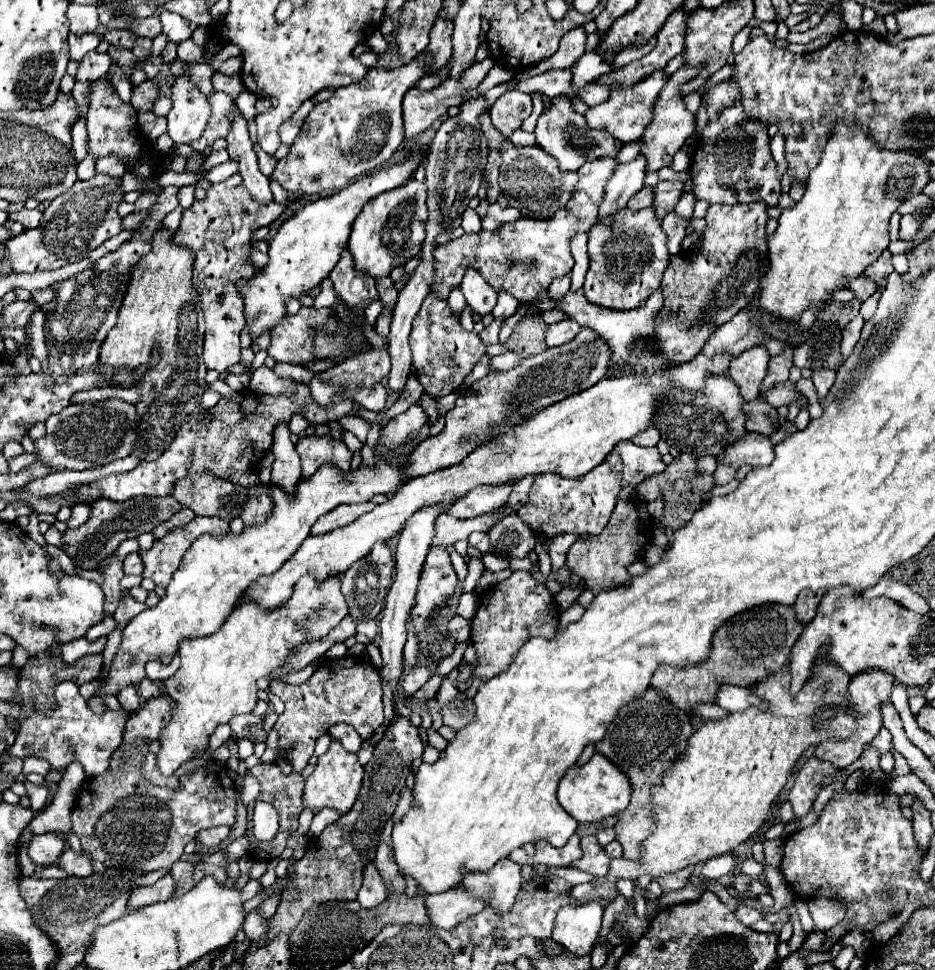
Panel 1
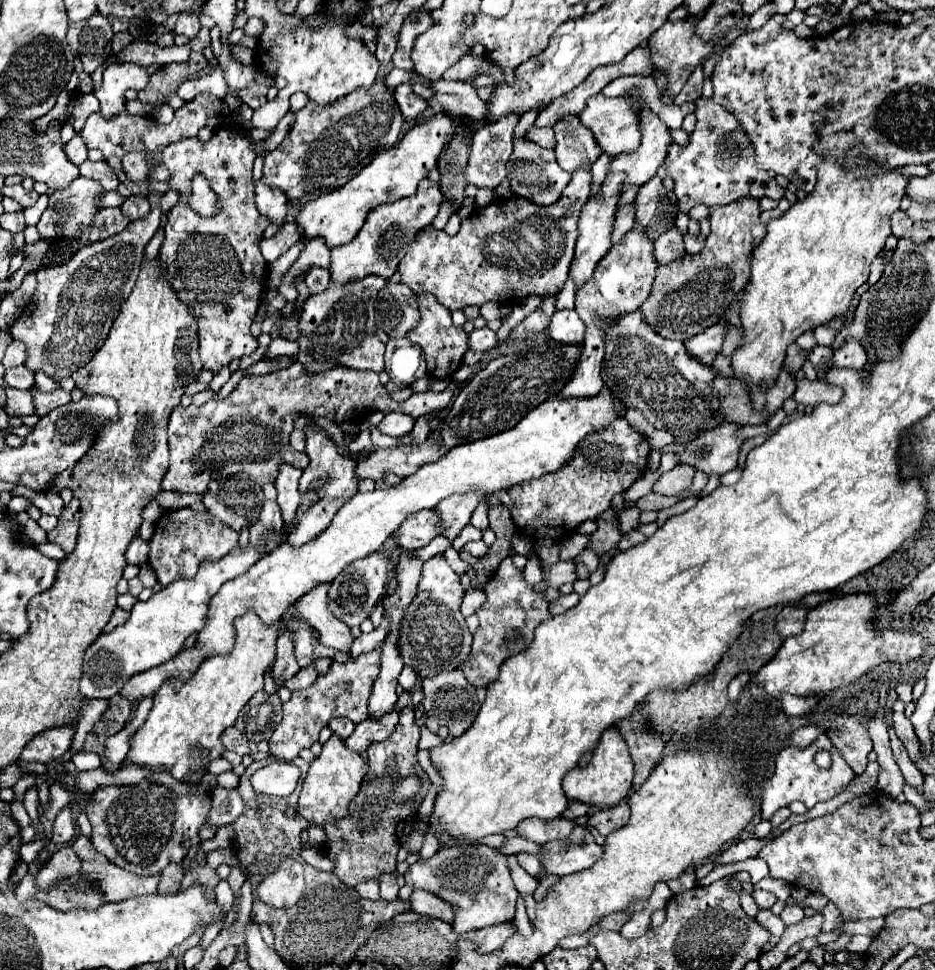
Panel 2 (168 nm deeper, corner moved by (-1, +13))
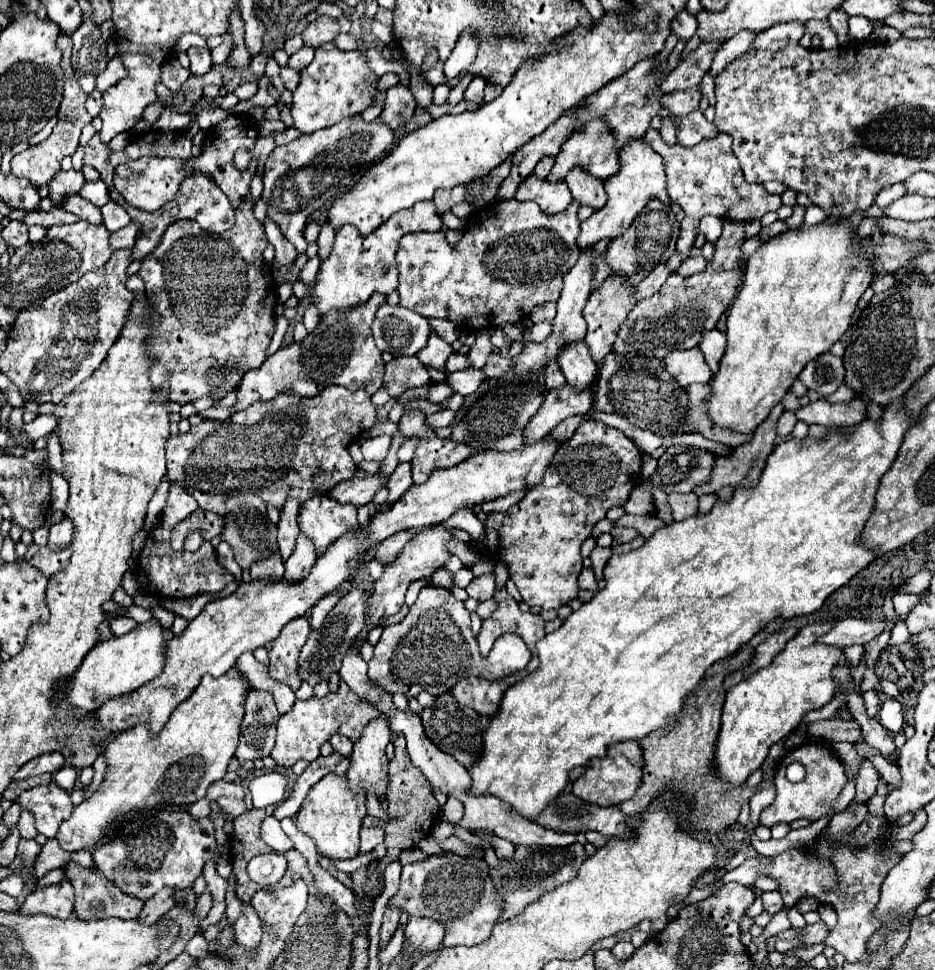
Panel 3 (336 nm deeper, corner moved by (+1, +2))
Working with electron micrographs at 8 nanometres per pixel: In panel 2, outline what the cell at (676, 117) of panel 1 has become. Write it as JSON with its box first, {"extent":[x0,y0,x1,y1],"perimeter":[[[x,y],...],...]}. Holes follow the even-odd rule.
{"extent":[610,108,672,186],"perimeter":[[[642,108],[642,140],[632,152],[614,158],[610,172],[626,172],[624,186],[642,186],[656,176],[658,166],[666,160],[672,144],[670,128],[652,110]]]}

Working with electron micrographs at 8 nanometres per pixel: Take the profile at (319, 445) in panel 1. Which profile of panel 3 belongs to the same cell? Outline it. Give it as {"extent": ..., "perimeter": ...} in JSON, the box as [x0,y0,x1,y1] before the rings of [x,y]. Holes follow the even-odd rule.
{"extent":[300,493,358,555],"perimeter":[[[316,493],[302,505],[300,531],[314,543],[316,555],[324,555],[328,547],[346,533],[354,533],[358,527],[354,505],[336,505],[324,493]]]}

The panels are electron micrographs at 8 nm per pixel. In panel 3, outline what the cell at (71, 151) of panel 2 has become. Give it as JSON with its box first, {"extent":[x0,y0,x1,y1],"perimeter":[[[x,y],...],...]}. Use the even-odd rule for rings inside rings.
{"extent":[50,171,84,205],"perimeter":[[[60,171],[54,181],[50,181],[50,199],[54,205],[62,205],[64,197],[78,193],[84,185],[84,175],[78,171]]]}

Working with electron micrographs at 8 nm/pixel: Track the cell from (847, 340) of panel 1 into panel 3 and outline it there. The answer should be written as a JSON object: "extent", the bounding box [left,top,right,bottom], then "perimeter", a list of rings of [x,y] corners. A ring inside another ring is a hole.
{"extent":[824,385,856,403],"perimeter":[[[840,385],[836,393],[824,397],[828,403],[846,403],[846,401],[852,401],[856,397],[856,393],[852,389],[848,389],[846,385]]]}

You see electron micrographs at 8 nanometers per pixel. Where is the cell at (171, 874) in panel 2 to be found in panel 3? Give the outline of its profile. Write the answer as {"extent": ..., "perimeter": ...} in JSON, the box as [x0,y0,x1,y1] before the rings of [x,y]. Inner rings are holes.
{"extent":[138,887,174,925],"perimeter":[[[164,887],[160,893],[156,893],[152,899],[148,899],[138,919],[140,919],[144,925],[154,925],[164,913],[168,913],[168,911],[174,907],[172,893],[174,893],[172,889]]]}

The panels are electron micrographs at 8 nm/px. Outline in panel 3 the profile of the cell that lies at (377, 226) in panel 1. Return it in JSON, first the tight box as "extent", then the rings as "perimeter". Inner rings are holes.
{"extent":[310,201,442,315],"perimeter":[[[424,201],[408,211],[396,213],[392,219],[380,225],[380,229],[374,229],[366,237],[362,237],[352,225],[342,225],[336,233],[332,253],[320,265],[316,283],[310,291],[310,303],[318,307],[320,315],[326,315],[330,311],[352,309],[360,303],[366,303],[374,293],[390,295],[398,287],[398,271],[394,255],[400,237],[414,231],[440,231],[440,227],[442,219],[440,215],[436,215],[432,201]]]}

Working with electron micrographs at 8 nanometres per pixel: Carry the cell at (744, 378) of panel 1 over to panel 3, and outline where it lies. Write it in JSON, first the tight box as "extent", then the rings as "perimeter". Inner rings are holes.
{"extent":[698,329,726,373],"perimeter":[[[712,329],[712,331],[706,331],[702,335],[702,341],[698,343],[698,349],[702,351],[708,367],[712,369],[712,373],[716,373],[718,369],[718,363],[726,351],[726,337],[722,331],[718,329]]]}

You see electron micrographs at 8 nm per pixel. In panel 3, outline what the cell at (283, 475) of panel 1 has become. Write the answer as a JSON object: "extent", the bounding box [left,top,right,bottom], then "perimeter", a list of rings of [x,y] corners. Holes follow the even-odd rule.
{"extent":[278,501,300,561],"perimeter":[[[286,501],[284,511],[280,513],[280,523],[278,523],[278,541],[280,541],[280,555],[286,561],[294,549],[296,549],[296,539],[300,535],[298,527],[298,515],[300,515],[300,503],[298,501]]]}

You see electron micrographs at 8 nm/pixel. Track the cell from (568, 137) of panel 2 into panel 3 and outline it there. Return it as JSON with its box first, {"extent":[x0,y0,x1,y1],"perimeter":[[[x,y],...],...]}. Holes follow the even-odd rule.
{"extent":[566,169,606,211],"perimeter":[[[576,169],[576,173],[570,173],[566,177],[566,183],[568,183],[568,189],[570,189],[574,201],[578,201],[580,205],[588,205],[594,211],[598,211],[606,205],[604,183],[594,181],[594,177],[588,177],[588,173],[580,173],[580,169]]]}

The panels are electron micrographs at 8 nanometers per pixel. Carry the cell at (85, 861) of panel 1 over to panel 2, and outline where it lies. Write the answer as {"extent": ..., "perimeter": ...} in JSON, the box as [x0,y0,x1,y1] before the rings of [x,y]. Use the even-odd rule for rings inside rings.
{"extent":[36,846,82,890],"perimeter":[[[72,846],[60,848],[58,852],[52,854],[52,858],[48,860],[48,864],[44,866],[44,872],[42,870],[38,872],[38,876],[36,876],[38,888],[48,890],[54,884],[54,880],[66,878],[70,874],[78,874],[80,866],[82,866],[82,860],[76,856],[76,852],[72,850]]]}

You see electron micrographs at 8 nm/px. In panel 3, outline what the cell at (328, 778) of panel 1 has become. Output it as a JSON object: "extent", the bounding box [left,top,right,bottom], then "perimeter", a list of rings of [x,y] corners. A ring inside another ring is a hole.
{"extent":[294,773,366,859],"perimeter":[[[330,773],[310,789],[294,821],[298,819],[296,827],[316,843],[318,853],[322,857],[352,859],[360,851],[360,827],[364,817],[366,817],[366,801],[360,801],[360,797],[352,797],[352,793],[348,793],[348,781],[344,781],[344,777],[336,777],[334,773]]]}

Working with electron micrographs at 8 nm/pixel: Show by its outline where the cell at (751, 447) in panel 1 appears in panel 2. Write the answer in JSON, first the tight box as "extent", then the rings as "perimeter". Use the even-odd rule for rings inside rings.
{"extent":[678,422,746,474],"perimeter":[[[728,422],[714,430],[708,430],[708,434],[702,434],[692,442],[684,442],[686,450],[678,454],[680,464],[692,464],[706,474],[724,474],[736,468],[740,448],[746,442],[738,436],[740,428],[740,424]]]}

